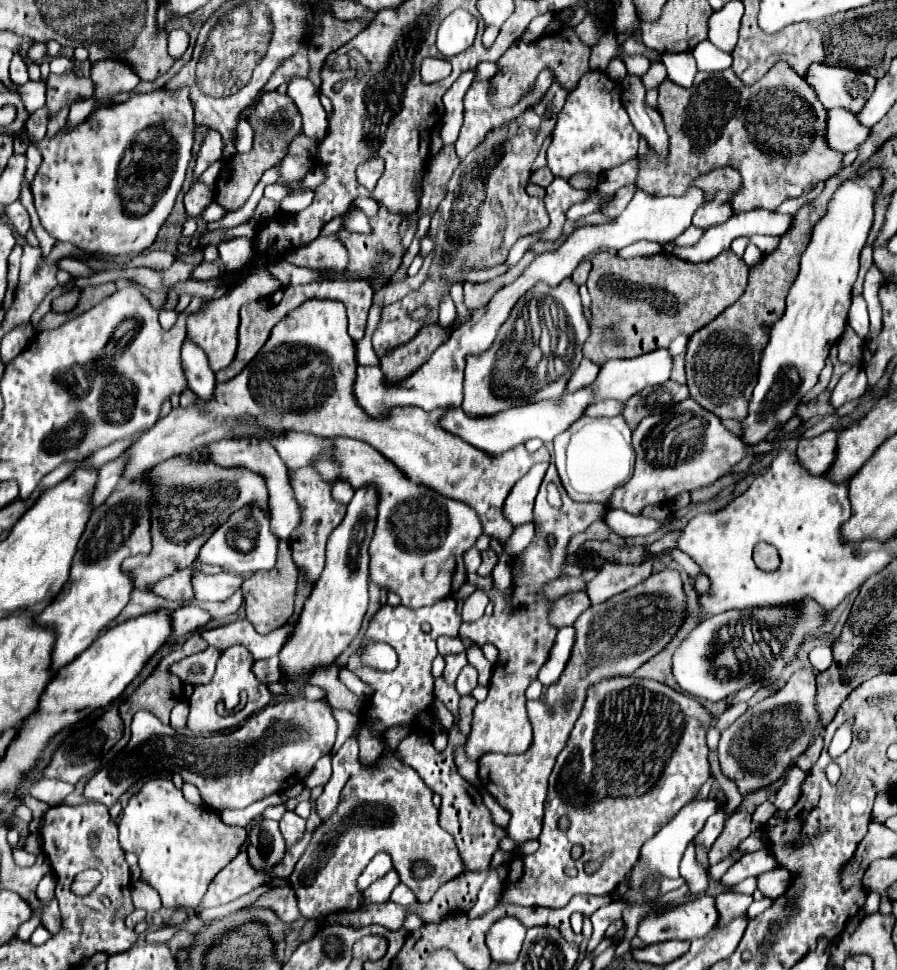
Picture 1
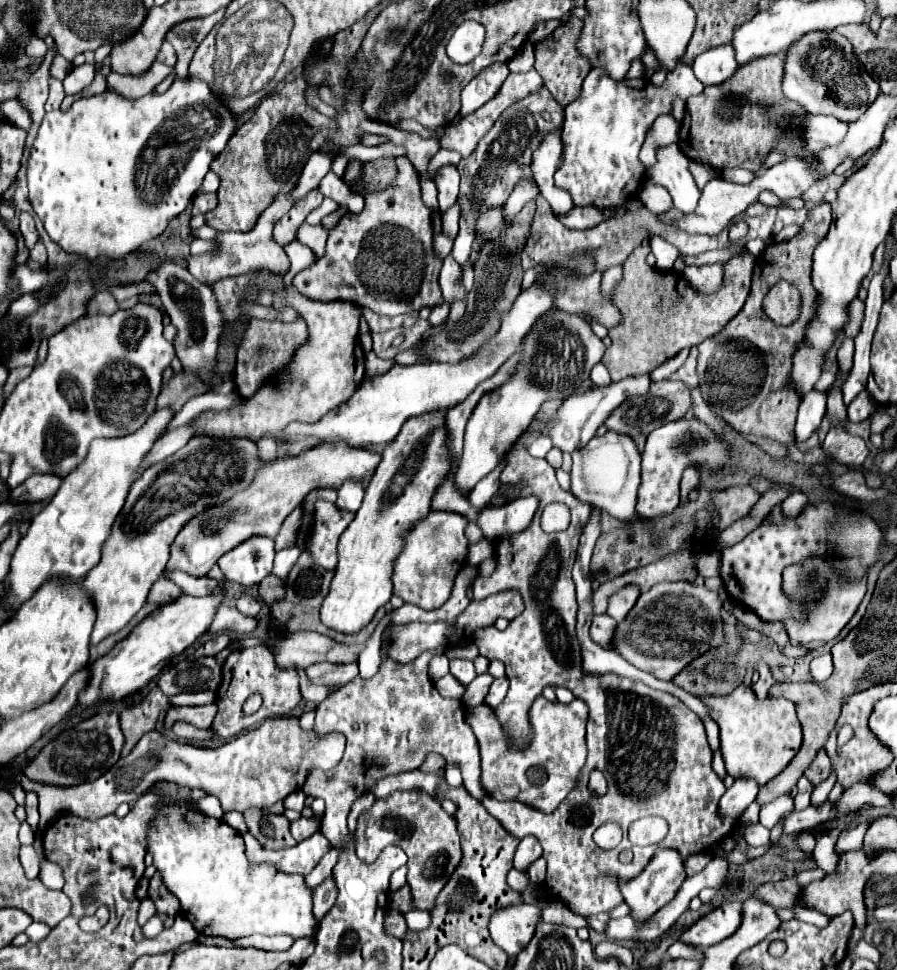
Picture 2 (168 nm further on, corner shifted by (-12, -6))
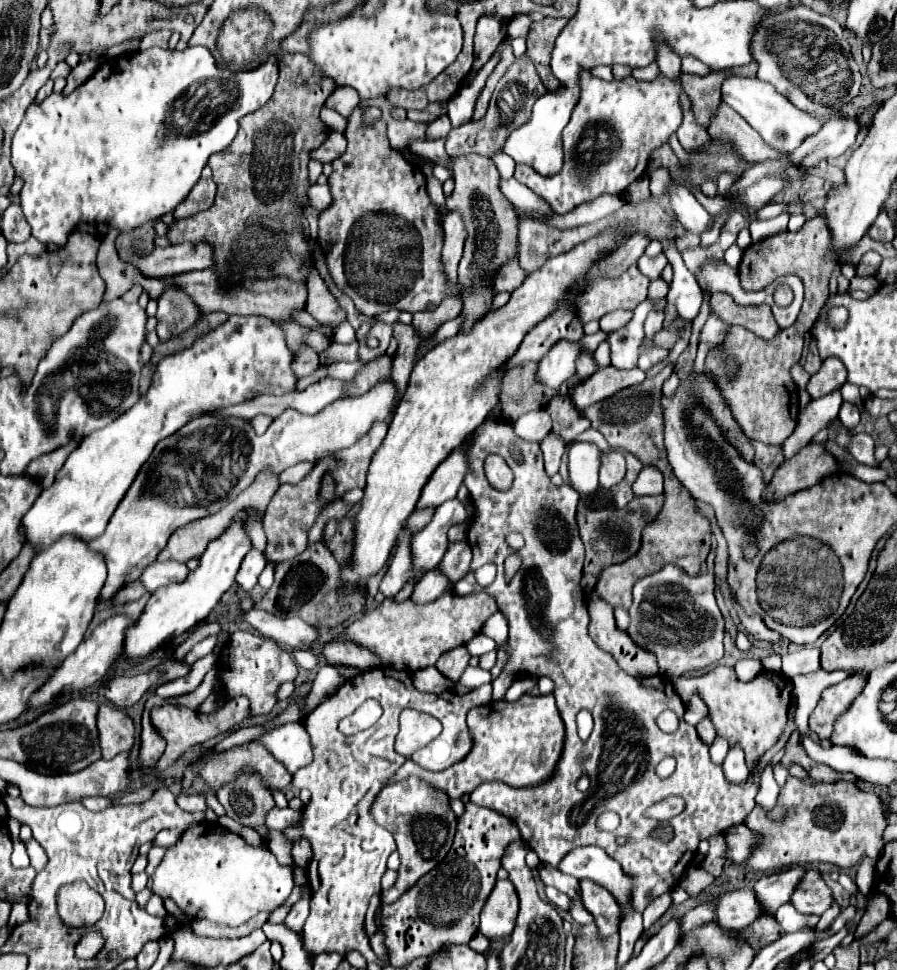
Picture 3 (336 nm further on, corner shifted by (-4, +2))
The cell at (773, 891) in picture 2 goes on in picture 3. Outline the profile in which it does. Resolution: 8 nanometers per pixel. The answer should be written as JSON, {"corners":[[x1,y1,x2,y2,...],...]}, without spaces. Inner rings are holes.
{"corners":[[814,869,808,871,808,877,804,877,804,881,800,883,800,889,792,893,792,905,800,913,822,915,832,903,834,903,834,897,832,897,830,887,824,883,820,873]]}

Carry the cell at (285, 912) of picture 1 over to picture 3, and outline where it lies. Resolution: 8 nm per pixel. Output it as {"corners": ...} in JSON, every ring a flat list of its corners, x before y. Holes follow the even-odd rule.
{"corners":[[200,823,194,829,188,829,178,839,178,843,168,847,162,863,156,867,152,875,152,891,162,899,176,901,176,905,180,905,192,919,204,917,214,923,236,927,246,923,250,917,254,917,260,911,274,911,278,905,282,905,294,889,292,871,294,869,290,865,280,865,266,847,248,845,236,833,230,833,222,827,214,831,210,823]]}

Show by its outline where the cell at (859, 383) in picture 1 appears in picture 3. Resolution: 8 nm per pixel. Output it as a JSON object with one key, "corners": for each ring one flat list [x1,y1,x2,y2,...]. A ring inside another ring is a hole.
{"corners":[[842,403,838,419,840,419,842,427,850,431,850,429,854,429,860,423,860,411,858,411,858,407,854,403]]}

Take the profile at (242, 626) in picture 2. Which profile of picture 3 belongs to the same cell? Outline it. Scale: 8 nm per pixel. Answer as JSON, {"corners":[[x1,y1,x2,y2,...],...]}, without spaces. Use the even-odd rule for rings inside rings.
{"corners":[[250,609,244,613,244,619,266,639,274,639,276,643,288,645,292,649,314,645,320,639,320,633,298,617,276,617,260,609]]}

